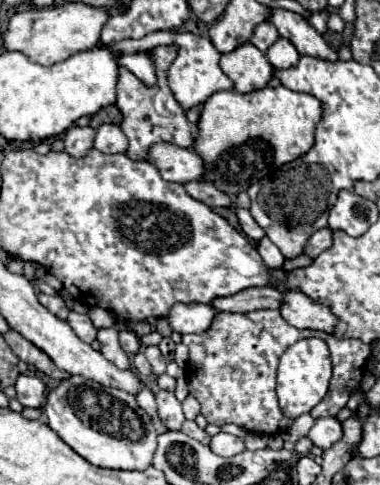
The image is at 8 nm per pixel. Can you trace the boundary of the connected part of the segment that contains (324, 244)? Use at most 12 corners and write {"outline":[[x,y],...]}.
{"outline":[[329,227],[313,233],[305,253],[315,259],[333,245]]}

